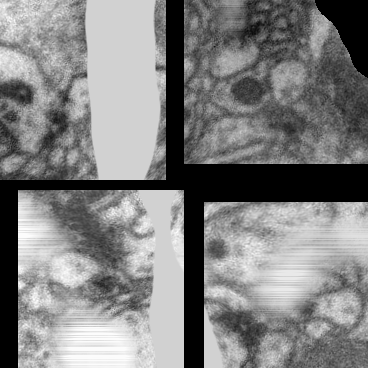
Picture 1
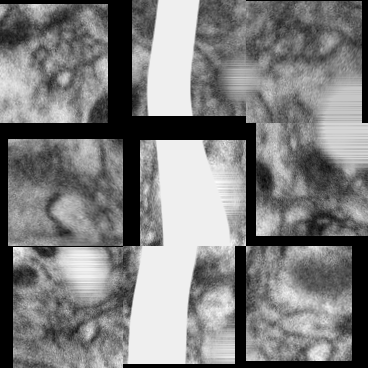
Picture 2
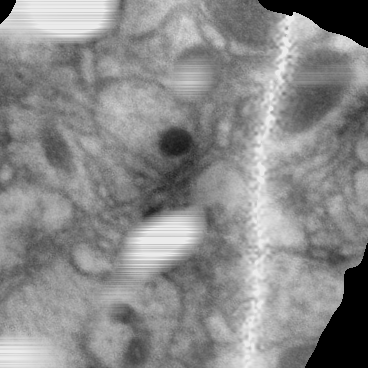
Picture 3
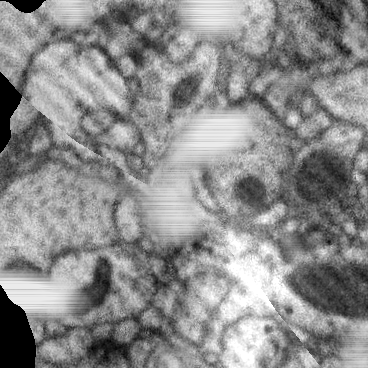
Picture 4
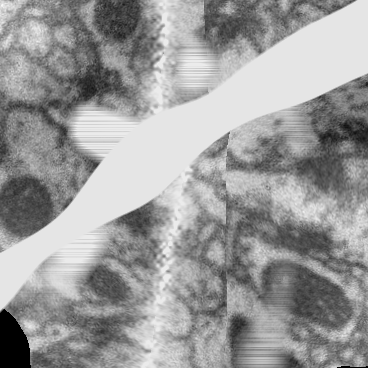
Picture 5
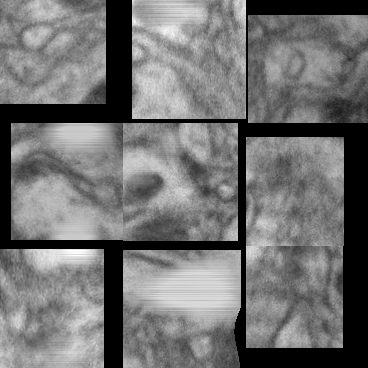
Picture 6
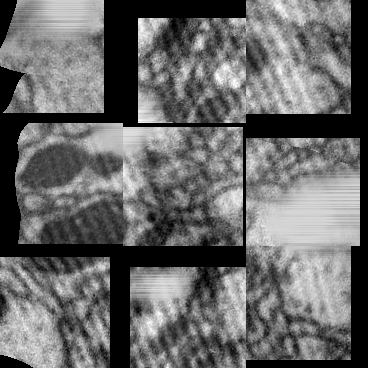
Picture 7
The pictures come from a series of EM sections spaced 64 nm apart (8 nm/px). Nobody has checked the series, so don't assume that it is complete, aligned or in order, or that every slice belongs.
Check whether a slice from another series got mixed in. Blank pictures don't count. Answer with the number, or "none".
none

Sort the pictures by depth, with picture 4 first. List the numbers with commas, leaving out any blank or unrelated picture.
4, 3, 2, 1, 6, 7, 5

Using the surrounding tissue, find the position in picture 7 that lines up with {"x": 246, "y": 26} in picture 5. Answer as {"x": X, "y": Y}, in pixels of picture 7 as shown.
{"x": 246, "y": 306}

